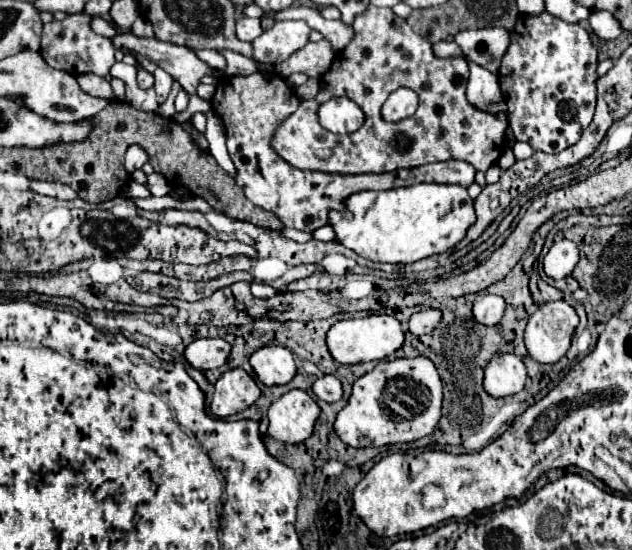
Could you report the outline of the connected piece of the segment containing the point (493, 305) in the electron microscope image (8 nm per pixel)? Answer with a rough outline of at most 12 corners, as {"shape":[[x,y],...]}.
{"shape":[[483,295],[473,303],[473,317],[481,325],[497,325],[505,301]]}

